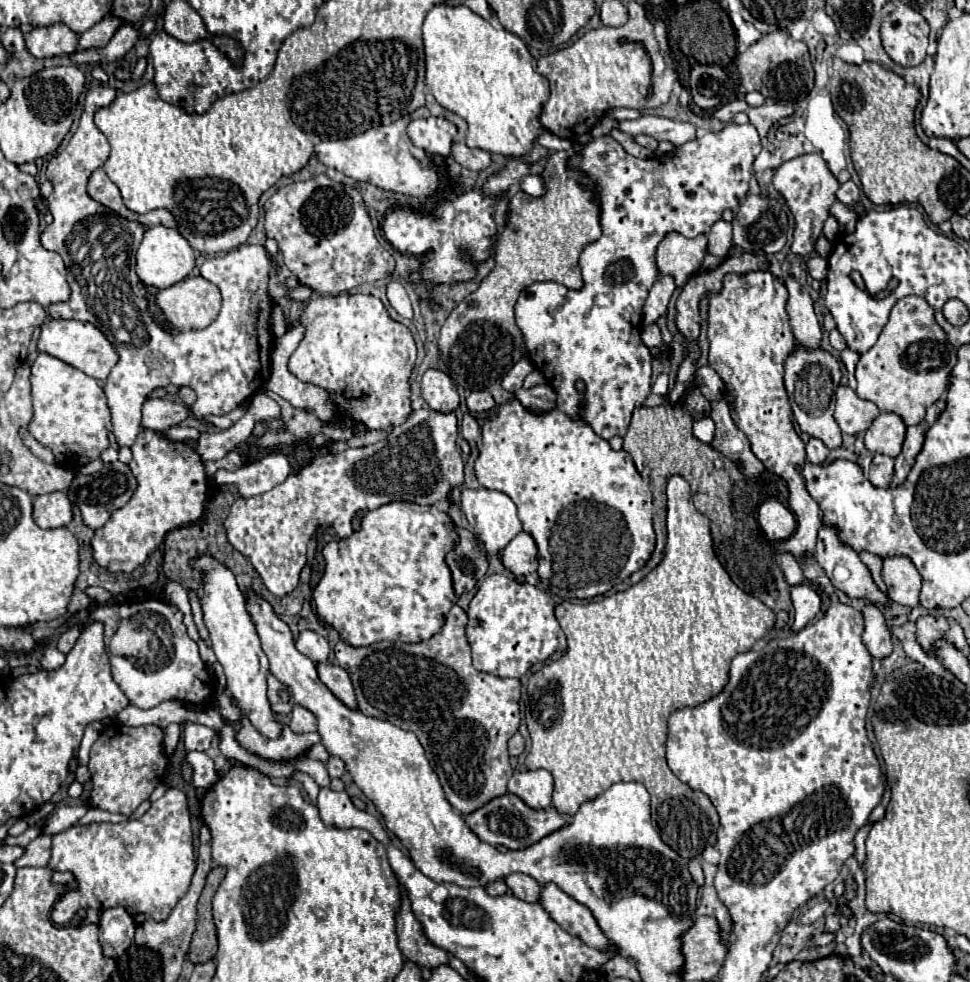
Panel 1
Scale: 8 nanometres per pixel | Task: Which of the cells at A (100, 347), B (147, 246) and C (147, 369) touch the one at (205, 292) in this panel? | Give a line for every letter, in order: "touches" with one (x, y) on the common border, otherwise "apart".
A: apart
B: touches (177, 282)
C: touches (220, 307)

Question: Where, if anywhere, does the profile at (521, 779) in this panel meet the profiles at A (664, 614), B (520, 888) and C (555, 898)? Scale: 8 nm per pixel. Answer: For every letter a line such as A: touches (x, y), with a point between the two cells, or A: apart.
A: touches (552, 778)
B: apart
C: apart

